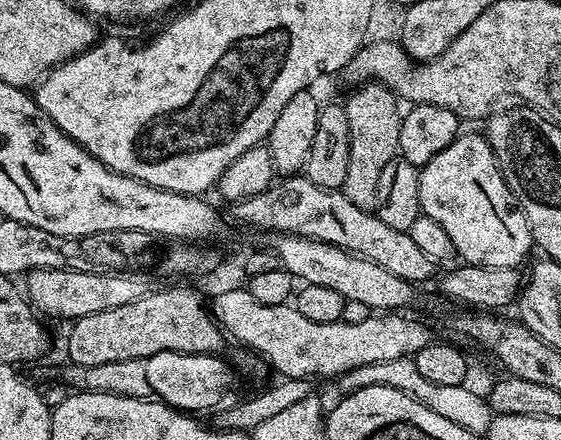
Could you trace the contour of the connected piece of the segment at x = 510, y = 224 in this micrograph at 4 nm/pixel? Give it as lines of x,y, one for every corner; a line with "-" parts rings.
458,134
454,143
447,145
443,153
439,153
431,162
420,168
419,201
421,210
431,221
439,221
443,225
447,237
451,237
451,245
455,245
457,255
466,264
475,267
517,267
525,259
529,247
534,246
533,235
529,231
529,223
520,207
513,201
505,178
497,167
497,158
488,142
477,135

